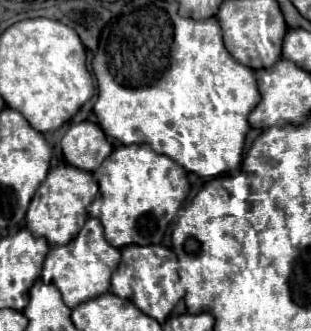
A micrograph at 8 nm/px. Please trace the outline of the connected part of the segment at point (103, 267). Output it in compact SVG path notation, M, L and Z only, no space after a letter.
M91 217L91 219L87 219L87 223L83 225L83 229L79 231L79 235L75 239L71 239L67 245L49 249L40 278L44 283L53 283L61 291L65 305L73 309L73 307L109 291L111 273L117 269L119 259L121 259L119 249L109 245L103 237L101 221Z

